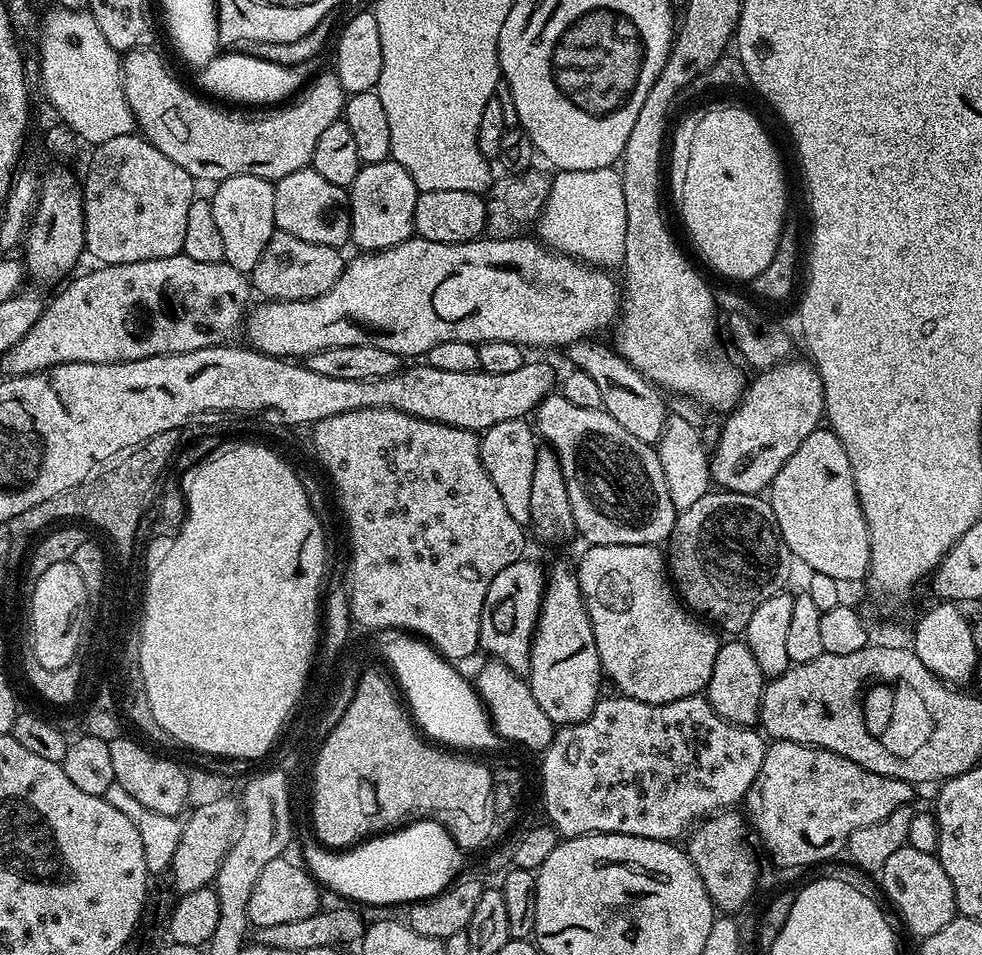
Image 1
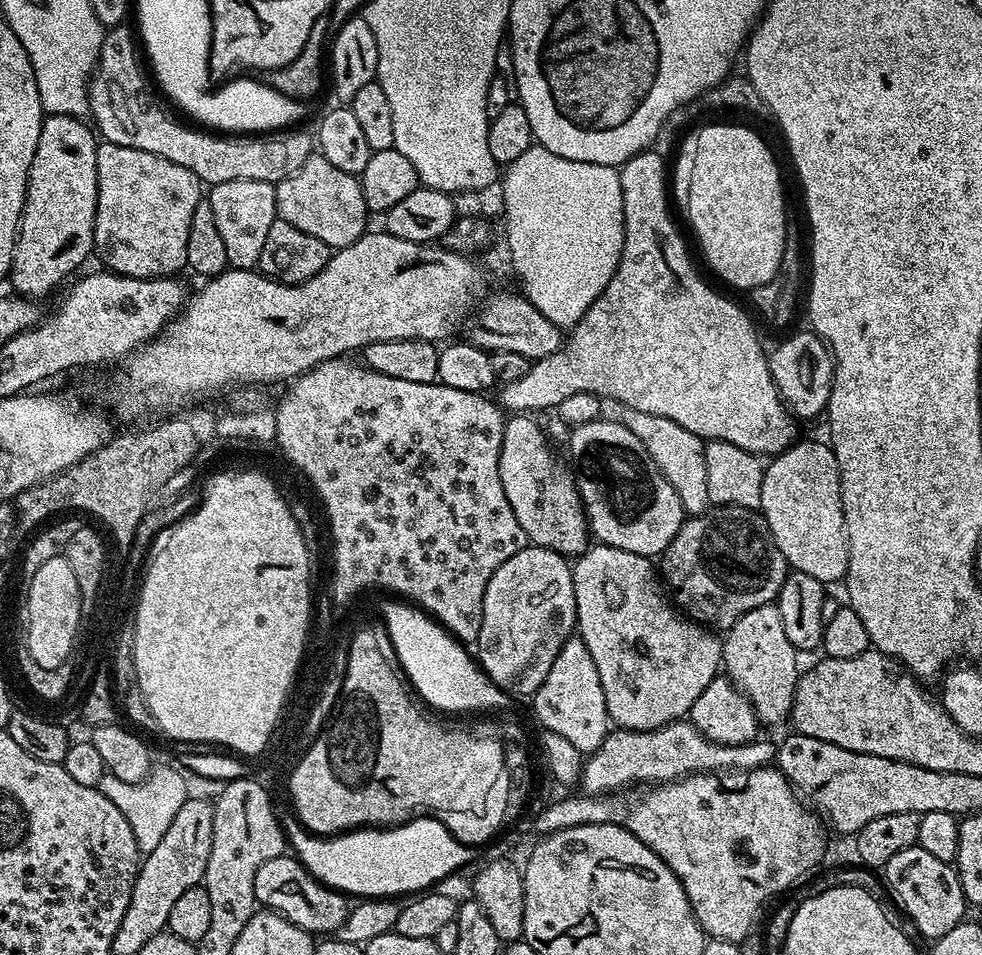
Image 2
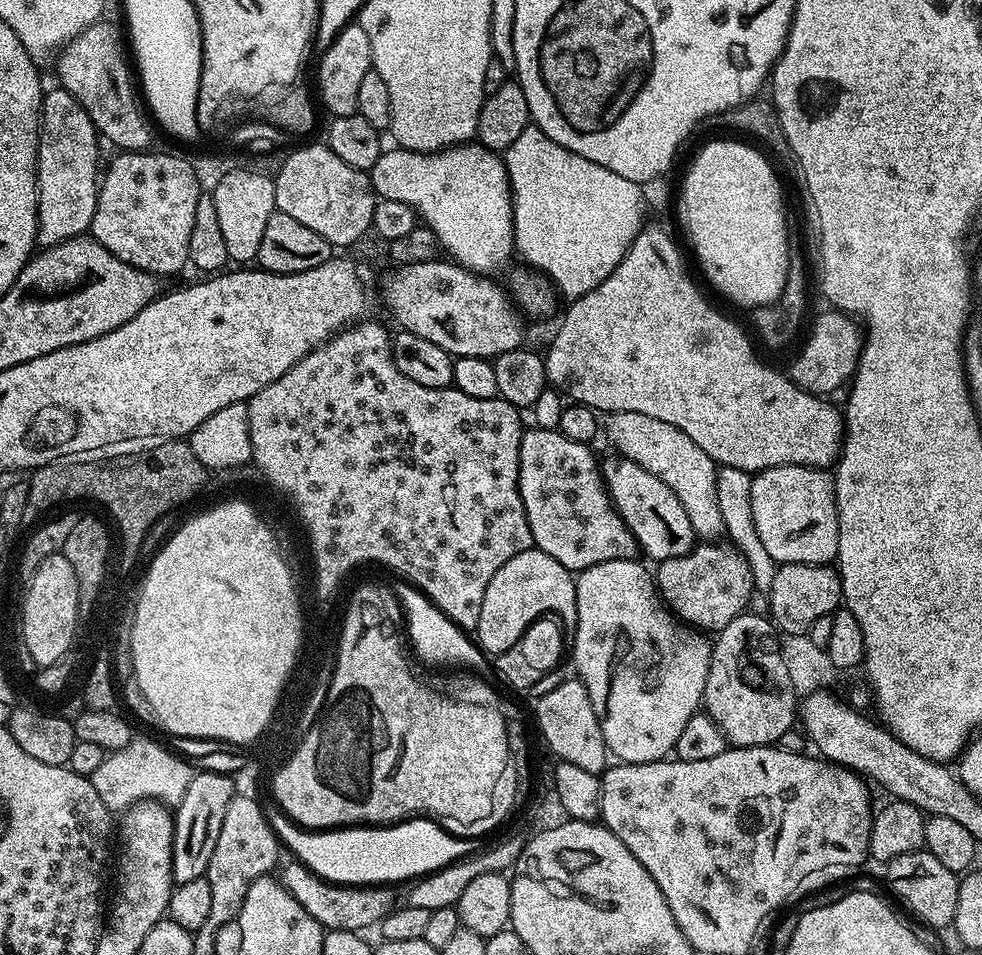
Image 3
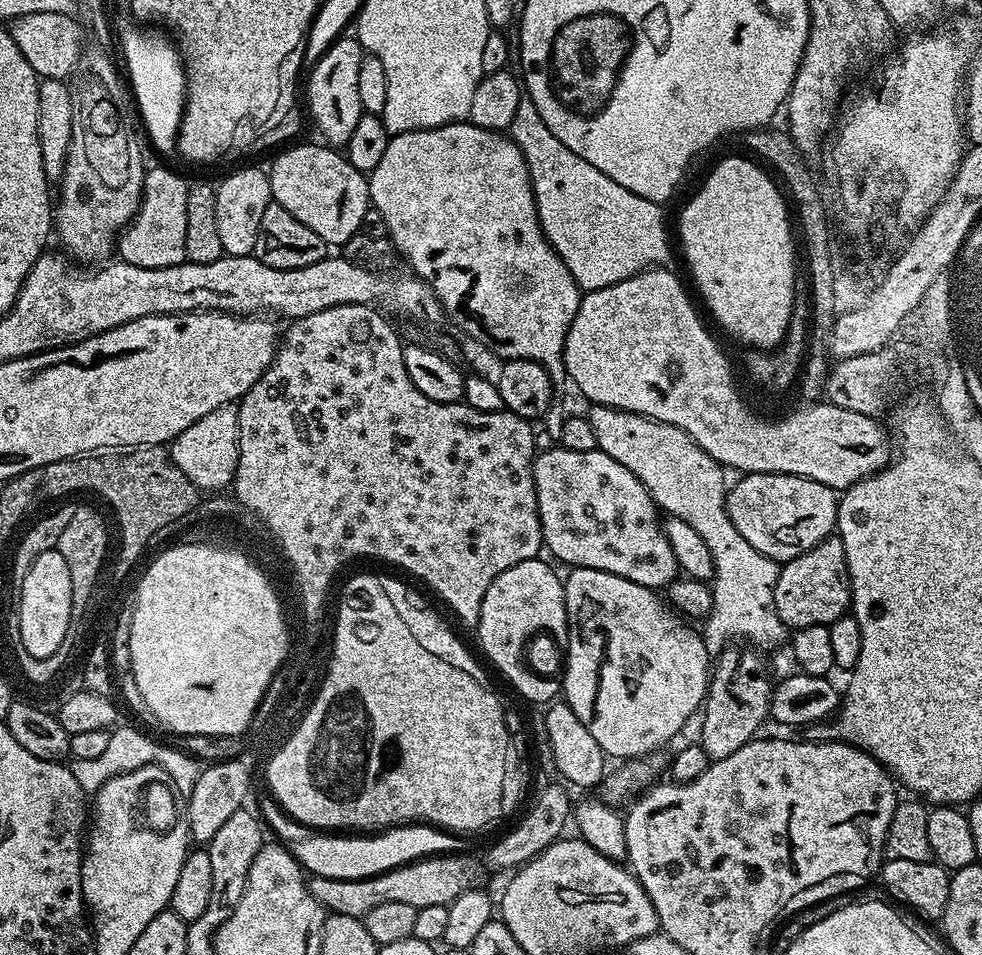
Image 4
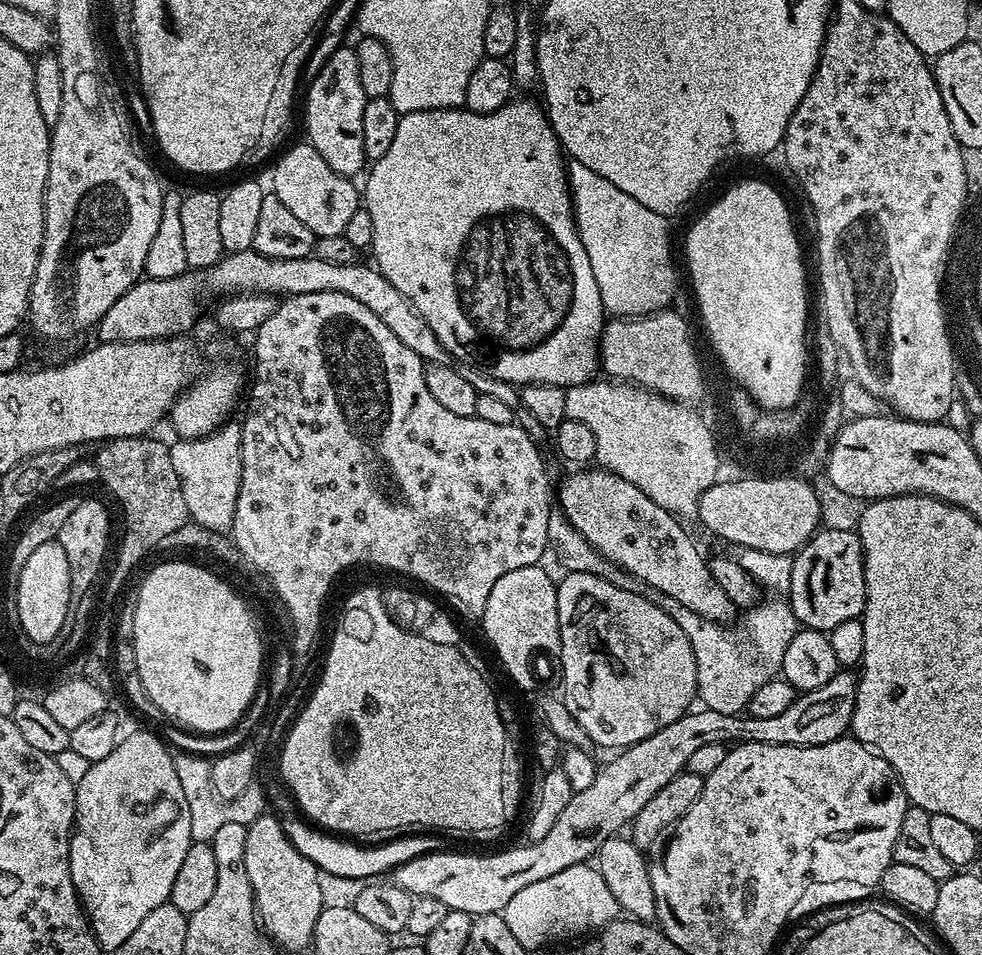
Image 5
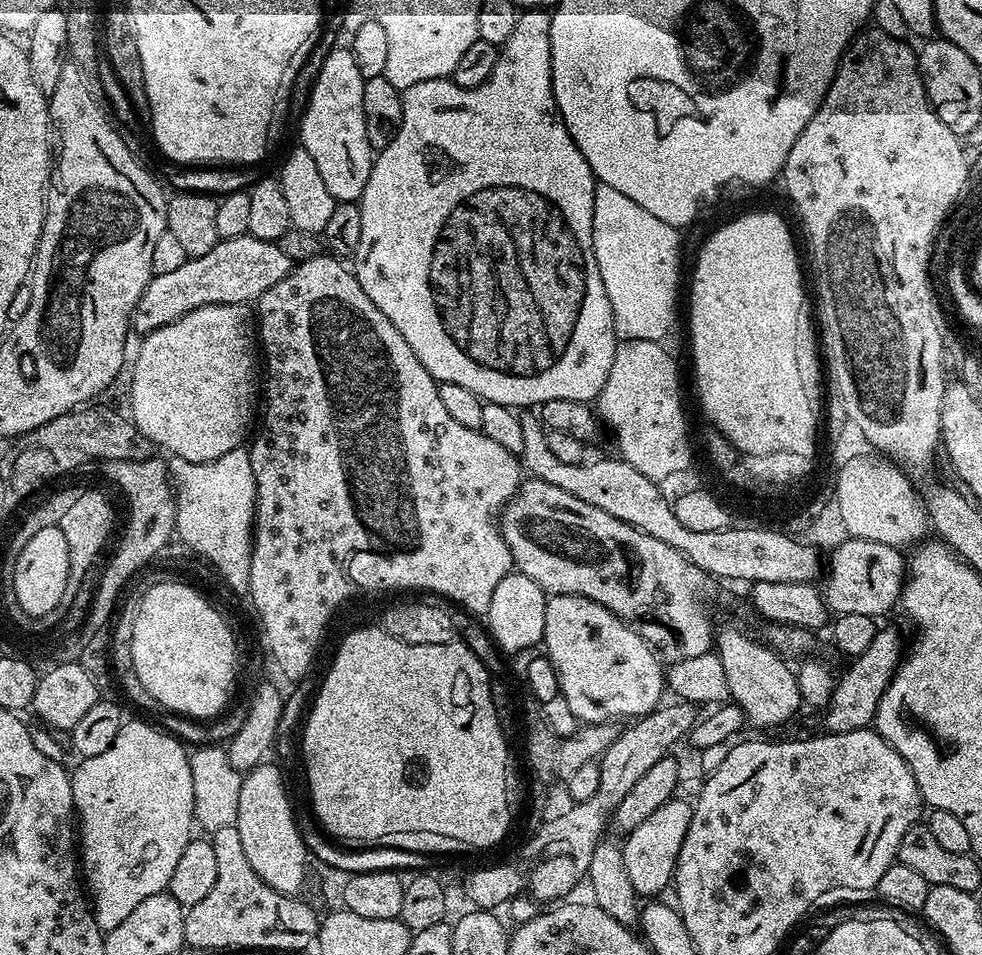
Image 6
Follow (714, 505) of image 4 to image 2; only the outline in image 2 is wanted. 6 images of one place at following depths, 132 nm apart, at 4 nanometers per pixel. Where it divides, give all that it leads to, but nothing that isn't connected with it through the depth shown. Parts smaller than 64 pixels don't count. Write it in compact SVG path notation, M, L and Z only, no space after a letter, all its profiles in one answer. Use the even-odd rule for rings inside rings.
M624 408L621 413L618 416L620 423L626 426L626 430L630 430L630 434L634 434L634 438L638 438L638 442L642 442L642 446L646 446L646 454L650 454L654 466L658 466L666 482L674 486L685 513L688 516L697 516L708 511L710 503L706 492L705 441L690 430L686 430L686 426L678 426L678 422L670 418L646 414L633 408Z

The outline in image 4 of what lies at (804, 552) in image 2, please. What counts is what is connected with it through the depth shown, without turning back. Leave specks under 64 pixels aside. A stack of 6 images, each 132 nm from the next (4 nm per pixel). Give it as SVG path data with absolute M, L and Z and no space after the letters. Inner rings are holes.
M749 472L739 479L726 492L728 513L734 526L738 526L738 534L754 550L772 560L787 562L833 535L838 496L833 489L822 486L822 482L773 472Z

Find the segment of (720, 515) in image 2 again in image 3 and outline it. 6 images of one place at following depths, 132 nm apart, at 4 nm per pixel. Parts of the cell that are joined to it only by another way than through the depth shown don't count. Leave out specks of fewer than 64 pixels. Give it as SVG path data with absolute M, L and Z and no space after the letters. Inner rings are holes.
M700 542L678 558L661 560L655 565L654 579L656 590L669 609L685 624L705 634L719 634L734 618L743 616L749 607L748 599L754 596L750 566L743 554L728 542Z

